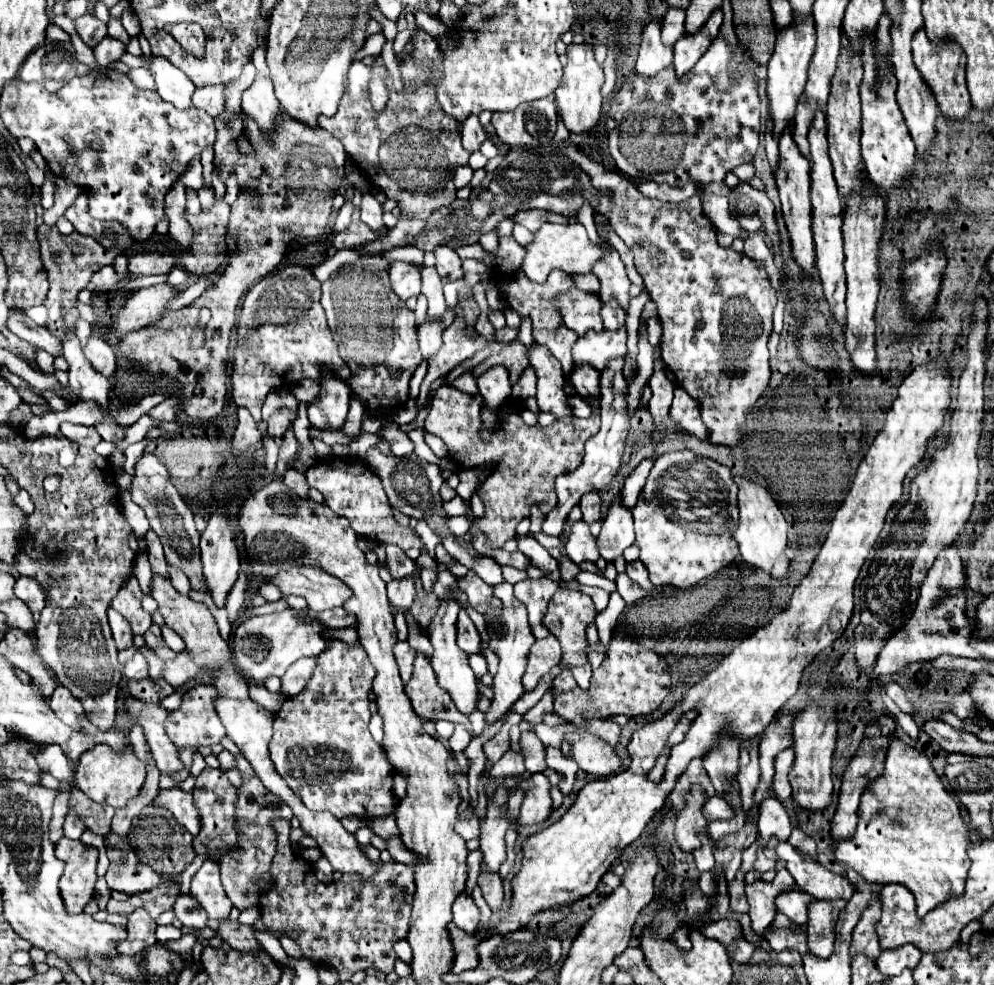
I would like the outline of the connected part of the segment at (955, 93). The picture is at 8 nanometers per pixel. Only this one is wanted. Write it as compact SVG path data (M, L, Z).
M921 27L913 37L913 61L919 69L919 73L923 75L923 79L927 81L927 85L931 87L931 91L933 91L937 103L939 103L939 111L949 119L965 117L971 109L971 99L969 99L969 93L967 93L967 85L965 85L967 57L963 53L963 49L955 41L949 41L949 39L933 43L927 37L925 27Z

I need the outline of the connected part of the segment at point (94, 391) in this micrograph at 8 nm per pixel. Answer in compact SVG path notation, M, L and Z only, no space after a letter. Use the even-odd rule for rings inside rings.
M71 335L69 341L65 341L63 357L69 363L69 389L81 399L95 399L99 405L109 407L111 381L101 373L93 371L75 335Z

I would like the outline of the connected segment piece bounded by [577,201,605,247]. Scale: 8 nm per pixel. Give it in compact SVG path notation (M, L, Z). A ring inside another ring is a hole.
M587 201L583 203L583 207L581 207L579 213L577 213L577 223L581 223L581 225L587 229L589 239L591 239L595 245L599 245L599 247L605 245L605 241L601 241L601 237L597 235L597 227L595 227L595 211L593 211L593 207L591 207Z

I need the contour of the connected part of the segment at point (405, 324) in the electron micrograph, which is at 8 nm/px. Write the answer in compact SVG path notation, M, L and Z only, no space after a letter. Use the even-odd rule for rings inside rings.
M363 257L355 265L339 267L325 283L323 283L323 297L321 303L327 313L329 329L333 333L335 343L339 345L339 355L343 361L347 361L351 369L351 387L359 401L365 403L367 409L383 409L383 407L401 407L409 399L409 381L415 373L415 369L421 365L423 357L419 353L417 343L417 331L415 331L415 315L405 309L405 303L391 293L389 283L389 261L387 259L369 259ZM385 333L389 333L389 359L385 361ZM373 367L385 367L383 375L357 375L359 369L373 369Z

